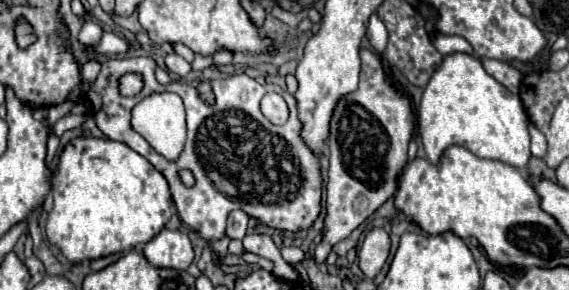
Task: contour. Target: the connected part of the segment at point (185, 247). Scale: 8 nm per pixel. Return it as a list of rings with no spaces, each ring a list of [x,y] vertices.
[[[164,228],[144,246],[144,256],[154,266],[186,270],[194,260],[194,250],[186,234]]]

